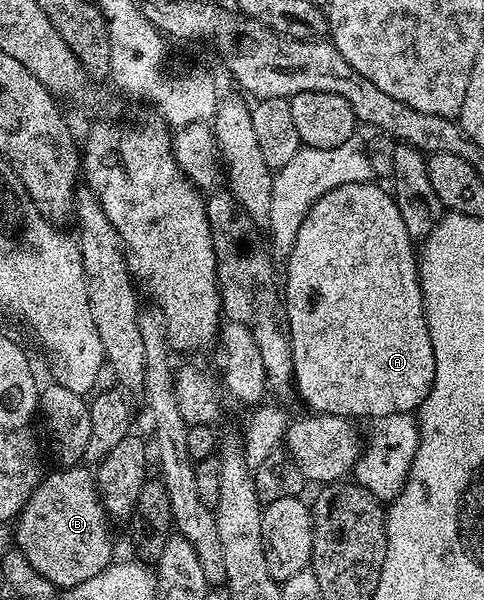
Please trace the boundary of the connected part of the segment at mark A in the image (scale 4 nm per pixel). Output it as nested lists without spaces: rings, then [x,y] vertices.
[[[382,183],[342,184],[329,190],[329,194],[317,198],[309,214],[305,214],[305,220],[301,222],[301,228],[297,230],[297,238],[291,247],[291,256],[285,261],[285,268],[287,268],[285,303],[291,331],[293,370],[295,371],[294,387],[297,389],[297,396],[299,392],[300,398],[311,407],[308,409],[315,414],[374,418],[402,412],[414,413],[433,386],[435,355],[429,338],[427,312],[423,308],[423,291],[419,285],[417,248],[409,238],[409,230],[405,230],[405,218],[401,218],[401,210],[397,210],[394,195],[388,189],[386,192],[379,184]]]

